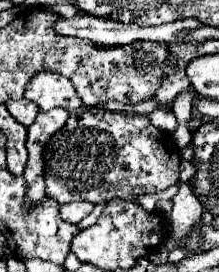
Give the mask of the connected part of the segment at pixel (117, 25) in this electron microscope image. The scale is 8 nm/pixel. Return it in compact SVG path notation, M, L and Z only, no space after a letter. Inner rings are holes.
M81 16L81 18L57 18L57 22L53 24L53 30L61 36L77 36L93 44L117 46L117 44L131 44L135 40L173 42L173 38L177 40L177 34L181 30L189 30L197 26L201 24L189 20L189 22L173 22L169 26L143 28L143 26L121 26L121 22L105 22L93 16Z

